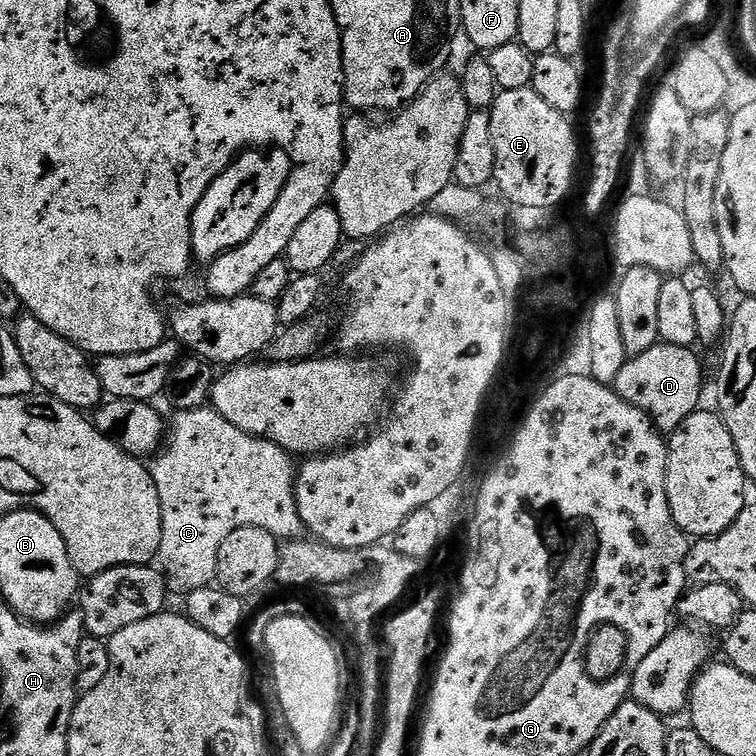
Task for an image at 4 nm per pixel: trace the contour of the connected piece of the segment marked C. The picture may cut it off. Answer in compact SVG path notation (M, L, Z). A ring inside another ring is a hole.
M211 406L186 410L185 412L177 411L175 415L176 417L170 420L170 427L167 429L166 439L163 441L160 451L151 457L150 471L162 506L162 542L160 543L158 567L164 573L164 580L168 583L169 593L181 592L181 594L187 594L194 590L209 587L216 580L218 550L222 550L222 542L226 542L226 538L230 538L230 534L234 534L234 530L261 528L270 534L274 534L277 540L287 542L301 539L305 535L306 529L302 518L298 514L298 502L296 501L297 469L294 464L292 468L293 457L287 450L266 438L246 434L246 430L238 430L238 426L234 426L234 422L226 422L226 418L222 418L222 414L218 414L216 409Z

